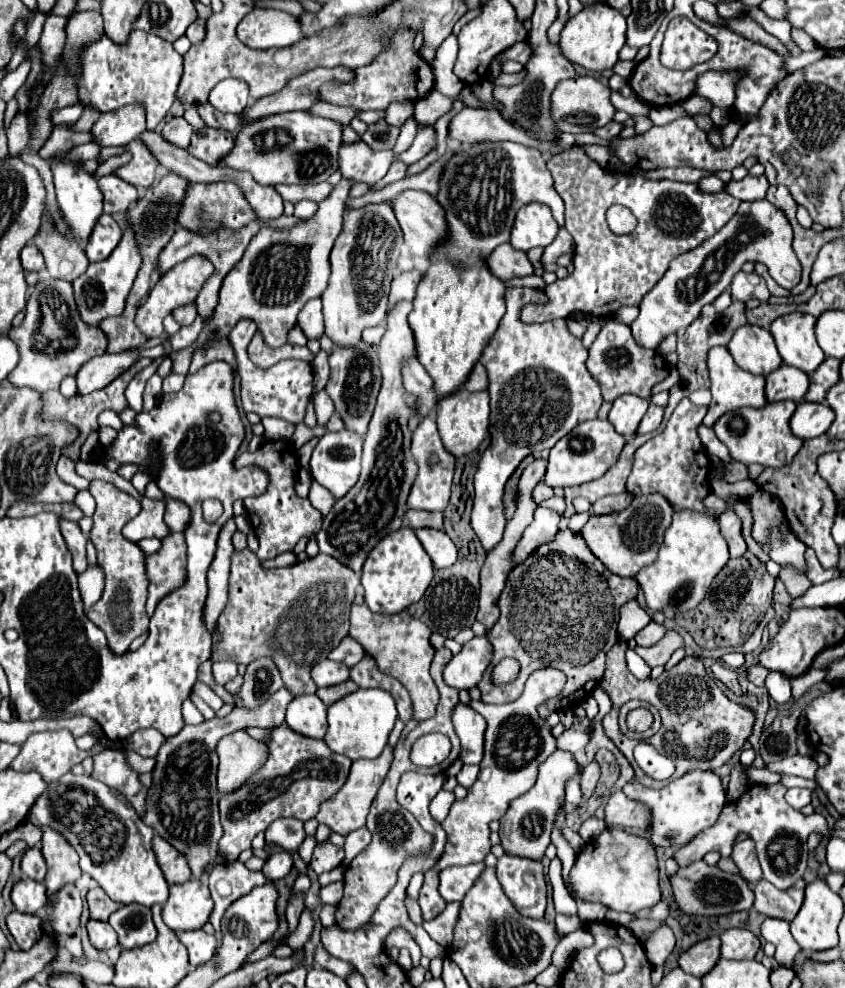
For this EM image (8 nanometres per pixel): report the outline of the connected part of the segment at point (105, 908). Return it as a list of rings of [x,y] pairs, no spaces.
[[[100,887],[88,891],[86,899],[88,899],[88,907],[90,907],[90,917],[98,919],[98,921],[106,921],[120,907],[120,903],[112,901]]]

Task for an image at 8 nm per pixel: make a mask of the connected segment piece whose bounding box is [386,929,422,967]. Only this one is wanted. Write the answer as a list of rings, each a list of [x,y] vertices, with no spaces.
[[[398,929],[398,931],[390,933],[390,935],[386,937],[386,949],[390,949],[390,947],[406,947],[406,949],[410,951],[410,955],[412,955],[414,967],[420,965],[420,955],[422,955],[422,953],[420,953],[420,947],[414,943],[414,939],[412,939],[406,931]]]

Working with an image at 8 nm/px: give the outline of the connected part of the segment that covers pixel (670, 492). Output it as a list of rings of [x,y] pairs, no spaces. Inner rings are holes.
[[[682,399],[672,413],[670,421],[666,423],[666,429],[658,435],[654,435],[650,441],[646,441],[634,455],[634,469],[628,477],[626,491],[634,497],[648,495],[648,493],[660,493],[668,499],[674,511],[696,511],[696,513],[708,513],[704,507],[704,499],[710,495],[710,459],[702,447],[702,441],[698,437],[698,427],[706,415],[706,407],[694,405],[690,399]]]

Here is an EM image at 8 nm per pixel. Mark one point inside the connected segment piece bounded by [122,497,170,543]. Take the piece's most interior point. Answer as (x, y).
(148, 523)

